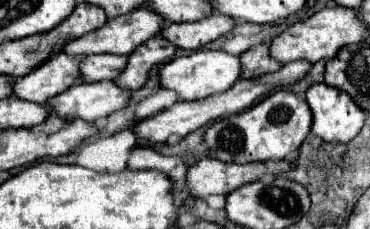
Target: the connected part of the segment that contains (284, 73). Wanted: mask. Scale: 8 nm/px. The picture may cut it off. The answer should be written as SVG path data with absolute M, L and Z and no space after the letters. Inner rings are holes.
M293 61L293 63L283 65L279 71L271 73L271 75L261 75L259 79L249 79L249 81L237 81L237 83L235 83L231 89L227 89L225 93L211 95L211 99L201 99L199 103L179 101L179 103L175 103L173 107L157 113L157 115L153 115L153 117L147 117L147 119L139 121L139 123L133 127L133 133L135 133L137 139L149 141L149 143L167 143L167 141L173 141L173 139L181 139L181 137L189 135L191 131L203 127L203 125L209 123L209 121L215 121L215 119L219 119L219 117L227 117L227 115L233 115L233 113L243 111L245 107L253 105L259 97L263 97L269 89L277 89L277 87L281 87L281 85L295 83L295 81L301 79L309 69L311 69L311 63L307 63L307 61Z

